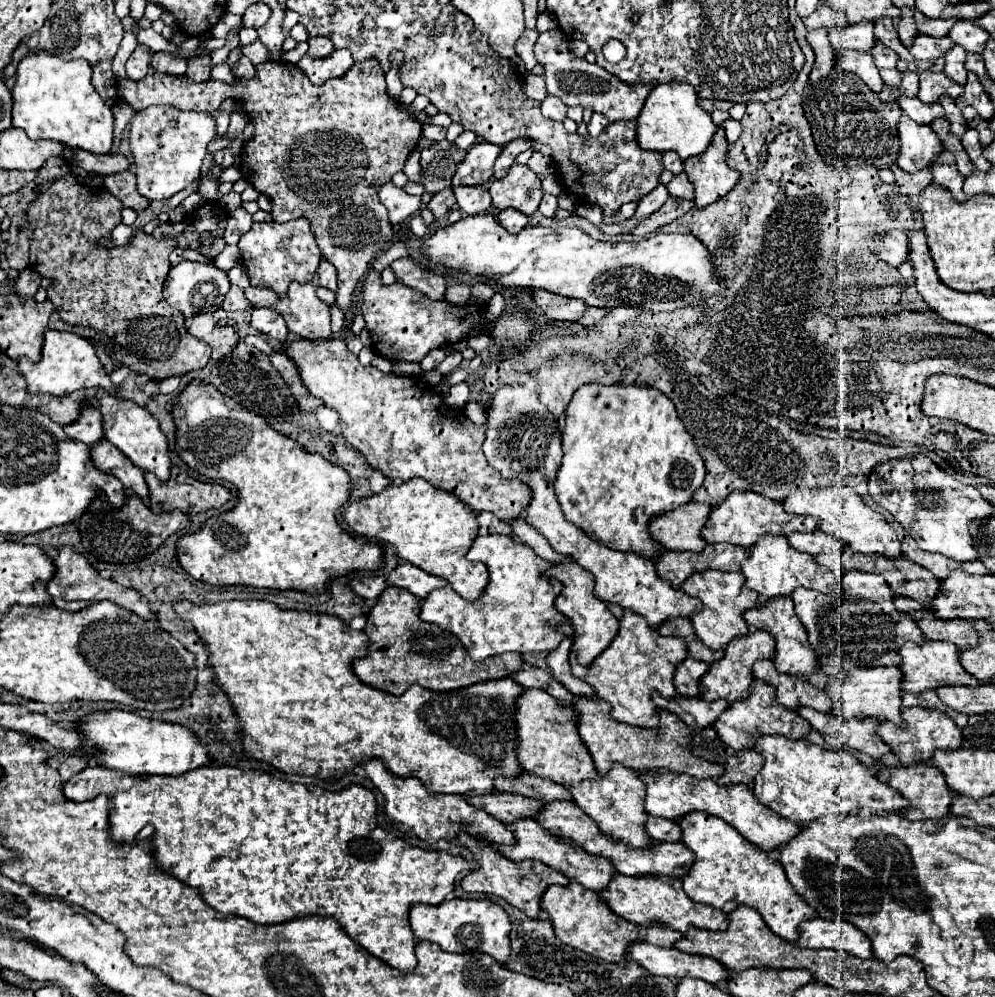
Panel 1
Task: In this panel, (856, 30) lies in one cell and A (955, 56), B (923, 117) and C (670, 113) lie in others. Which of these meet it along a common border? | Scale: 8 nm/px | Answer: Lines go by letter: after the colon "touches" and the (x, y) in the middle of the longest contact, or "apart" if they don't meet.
A: apart
B: apart
C: apart

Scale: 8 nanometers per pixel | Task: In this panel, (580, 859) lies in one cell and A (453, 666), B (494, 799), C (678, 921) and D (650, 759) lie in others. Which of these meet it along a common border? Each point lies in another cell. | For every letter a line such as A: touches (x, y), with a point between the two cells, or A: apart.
A: apart
B: touches (520, 818)
C: touches (606, 884)
D: apart

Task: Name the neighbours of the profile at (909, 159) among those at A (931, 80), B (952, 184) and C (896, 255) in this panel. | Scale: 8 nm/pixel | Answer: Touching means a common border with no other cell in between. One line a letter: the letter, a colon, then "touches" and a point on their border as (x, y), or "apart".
A: apart
B: touches (935, 157)
C: apart

